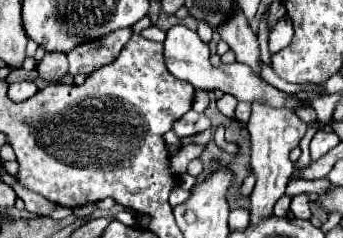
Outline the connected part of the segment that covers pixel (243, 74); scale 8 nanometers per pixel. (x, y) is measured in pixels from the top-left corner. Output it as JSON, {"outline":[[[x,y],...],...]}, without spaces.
{"outline":[[[172,26],[168,30],[166,40],[164,40],[164,62],[166,62],[166,68],[170,74],[174,74],[178,80],[190,82],[196,90],[206,90],[206,92],[222,90],[224,94],[232,94],[236,100],[262,102],[262,104],[270,104],[270,106],[286,106],[292,110],[296,110],[302,104],[302,100],[266,84],[260,76],[256,76],[250,68],[246,68],[246,64],[234,62],[234,64],[212,66],[208,44],[204,44],[200,40],[200,36],[192,30],[188,30],[186,26]]]}

